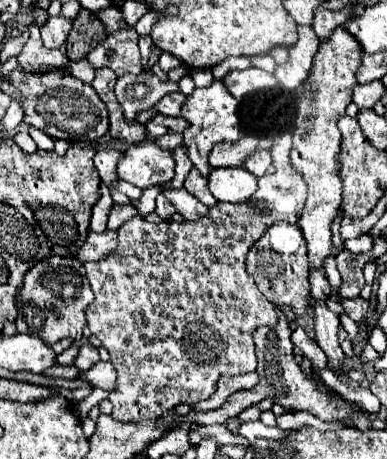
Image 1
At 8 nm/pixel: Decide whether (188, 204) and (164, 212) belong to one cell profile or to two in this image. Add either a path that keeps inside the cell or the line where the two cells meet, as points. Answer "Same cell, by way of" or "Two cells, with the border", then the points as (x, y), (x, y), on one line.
Two cells, with the border (163, 192), (163, 194), (168, 198), (168, 201), (170, 201), (170, 203), (172, 203), (172, 205), (174, 205), (174, 207), (177, 209), (177, 212)

